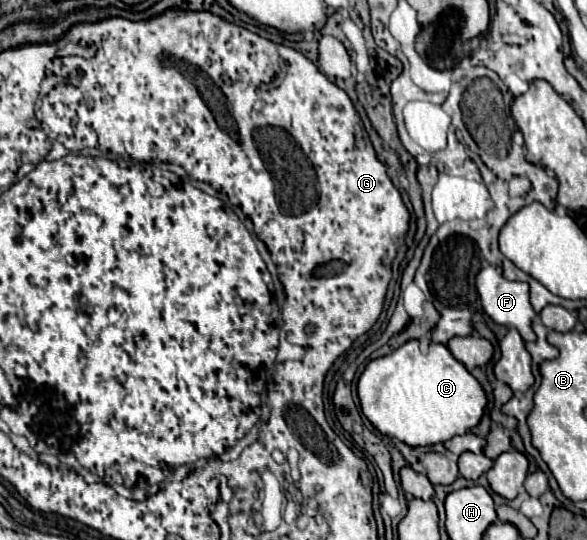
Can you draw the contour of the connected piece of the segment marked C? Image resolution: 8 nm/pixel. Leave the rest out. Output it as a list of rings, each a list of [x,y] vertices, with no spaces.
[[[411,339],[399,349],[391,351],[385,357],[373,359],[365,371],[361,373],[357,383],[357,393],[363,415],[371,421],[371,425],[381,435],[391,435],[403,443],[407,443],[407,435],[411,433],[411,447],[419,445],[435,445],[443,443],[455,435],[463,435],[473,429],[485,411],[487,397],[479,381],[459,363],[445,345],[429,343],[427,351],[421,351],[419,341]]]

